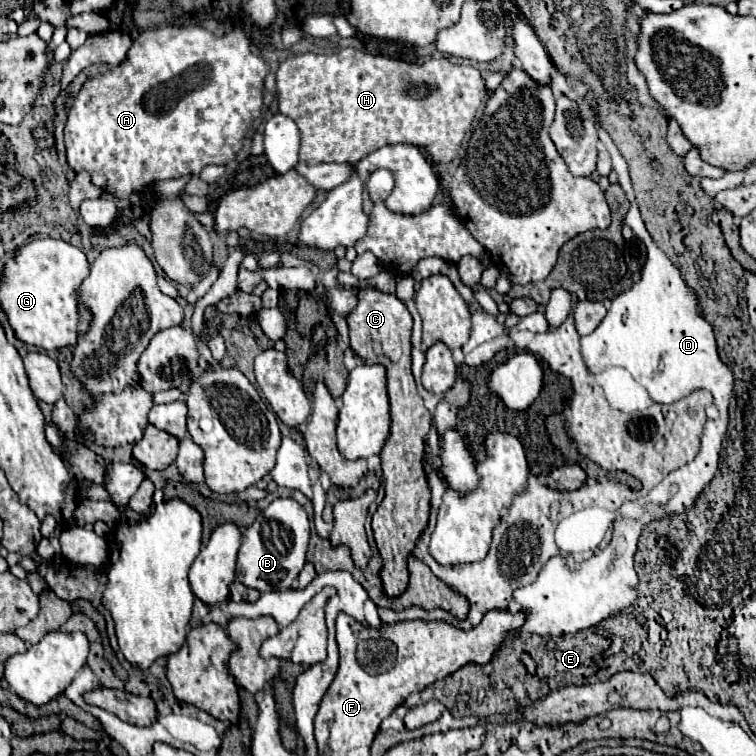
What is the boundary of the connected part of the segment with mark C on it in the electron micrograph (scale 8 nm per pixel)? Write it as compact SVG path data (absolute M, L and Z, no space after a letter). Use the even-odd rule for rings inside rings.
M370 287L362 289L360 301L356 309L346 317L350 327L350 345L354 353L358 353L366 363L380 363L386 367L388 379L388 397L390 397L390 437L380 453L382 471L384 471L384 487L386 497L378 511L372 517L372 531L384 561L380 579L384 585L384 593L388 597L400 597L408 585L408 557L428 525L430 513L430 489L422 471L422 455L424 455L424 439L430 431L432 415L424 405L424 399L416 391L414 375L412 375L412 317L402 301L396 295L386 295L374 291Z

